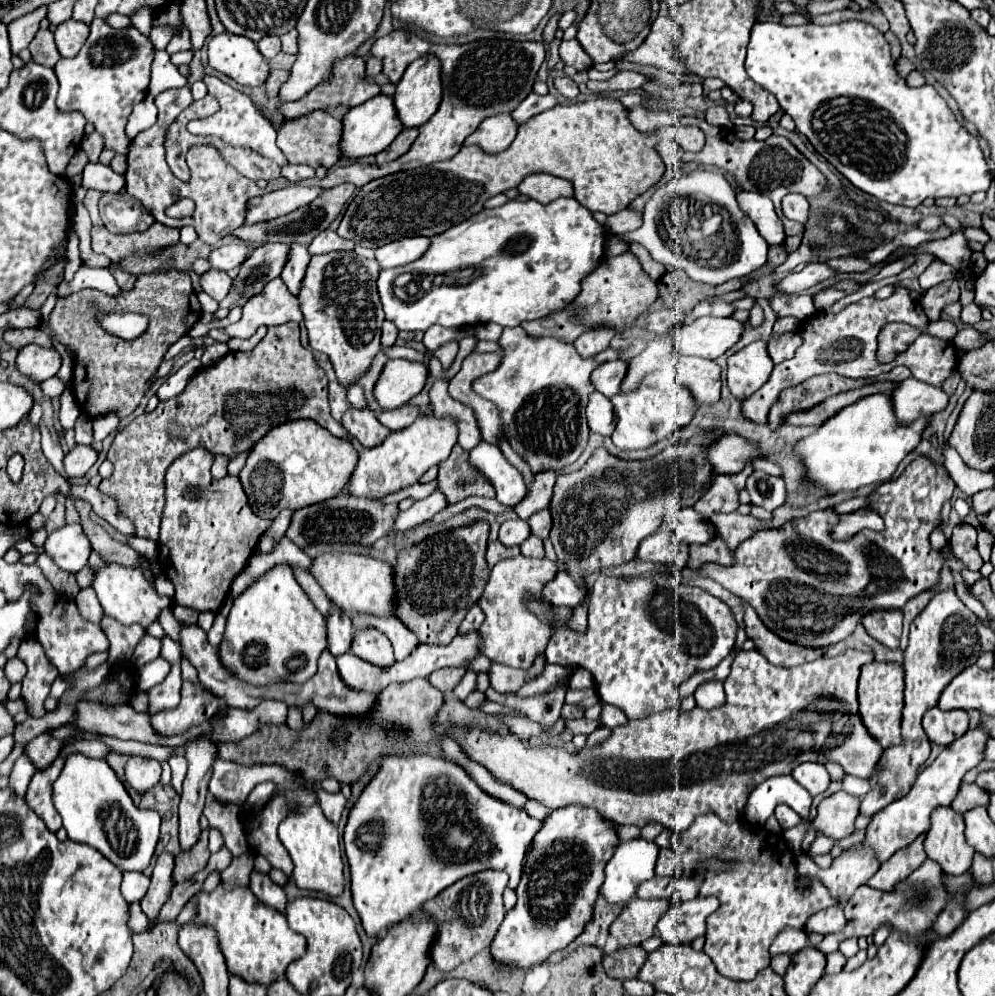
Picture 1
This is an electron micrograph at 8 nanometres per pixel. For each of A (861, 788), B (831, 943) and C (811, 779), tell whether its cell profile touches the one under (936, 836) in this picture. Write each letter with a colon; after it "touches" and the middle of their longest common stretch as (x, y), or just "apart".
A: apart
B: touches (938, 864)
C: apart

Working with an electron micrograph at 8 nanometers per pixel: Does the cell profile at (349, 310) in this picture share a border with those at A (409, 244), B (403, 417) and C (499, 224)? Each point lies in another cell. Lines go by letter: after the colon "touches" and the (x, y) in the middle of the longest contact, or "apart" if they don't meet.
A: touches (378, 263)
B: apart
C: touches (379, 295)

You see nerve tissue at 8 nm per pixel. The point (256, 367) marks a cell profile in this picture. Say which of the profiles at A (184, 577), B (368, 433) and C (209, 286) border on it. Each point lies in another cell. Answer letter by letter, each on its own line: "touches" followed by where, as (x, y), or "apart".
A: touches (164, 480)
B: touches (345, 428)
C: apart

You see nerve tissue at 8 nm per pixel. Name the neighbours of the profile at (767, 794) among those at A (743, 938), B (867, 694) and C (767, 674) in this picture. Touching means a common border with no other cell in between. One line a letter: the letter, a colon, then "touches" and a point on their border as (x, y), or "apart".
A: touches (751, 824)
B: apart
C: touches (757, 786)

